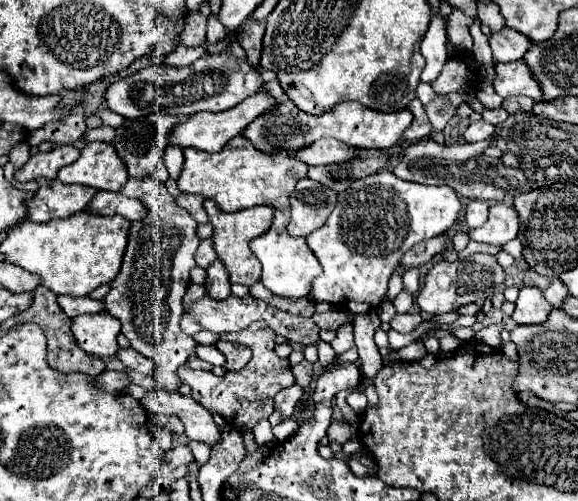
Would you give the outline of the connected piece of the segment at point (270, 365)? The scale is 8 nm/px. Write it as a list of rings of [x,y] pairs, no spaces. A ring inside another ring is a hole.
[[[253,322],[247,330],[241,330],[237,334],[231,334],[233,338],[245,342],[253,356],[249,364],[239,372],[227,372],[225,376],[213,376],[211,372],[193,370],[187,366],[181,366],[177,370],[181,382],[191,386],[191,396],[205,406],[209,412],[217,412],[223,416],[227,424],[237,428],[239,432],[251,432],[259,420],[265,420],[271,416],[273,408],[273,396],[295,384],[295,376],[291,372],[291,364],[287,358],[279,358],[275,354],[275,332],[265,322]],[[257,328],[257,330],[255,330]]]

